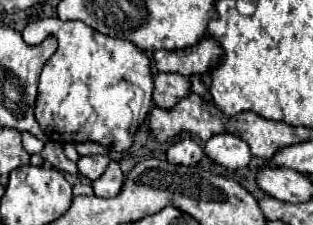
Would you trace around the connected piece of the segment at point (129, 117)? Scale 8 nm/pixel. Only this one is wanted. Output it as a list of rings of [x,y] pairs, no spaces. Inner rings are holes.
[[[58,17],[38,19],[22,31],[28,45],[40,45],[50,35],[58,39],[58,49],[46,61],[40,75],[34,107],[38,125],[56,143],[96,141],[106,149],[126,151],[133,144],[132,124],[141,125],[153,105],[150,59],[134,43],[106,37],[82,21],[62,21]],[[136,89],[141,89],[145,98],[140,108],[132,109],[129,103]],[[132,110],[140,110],[138,122]]]

